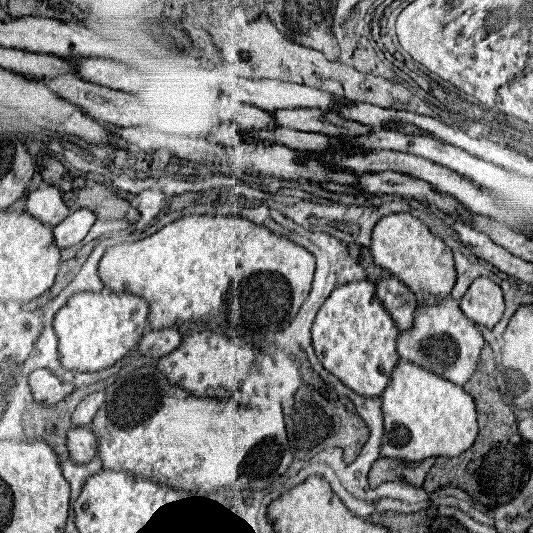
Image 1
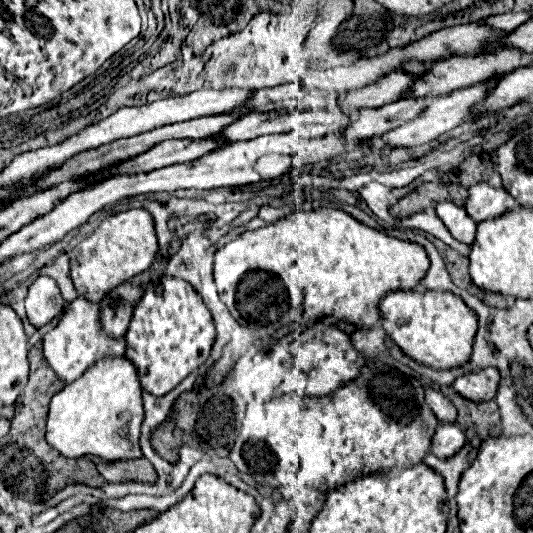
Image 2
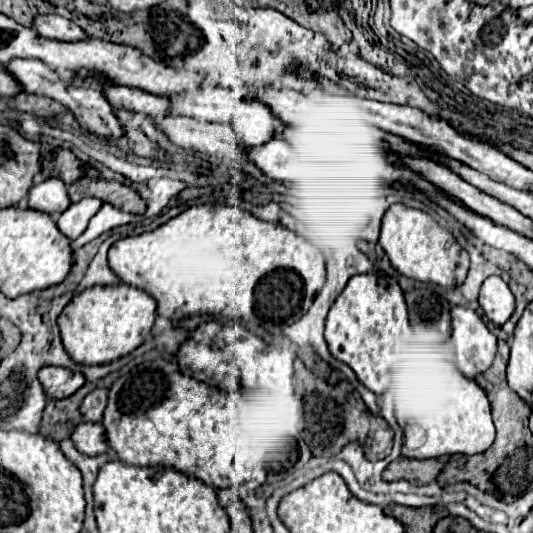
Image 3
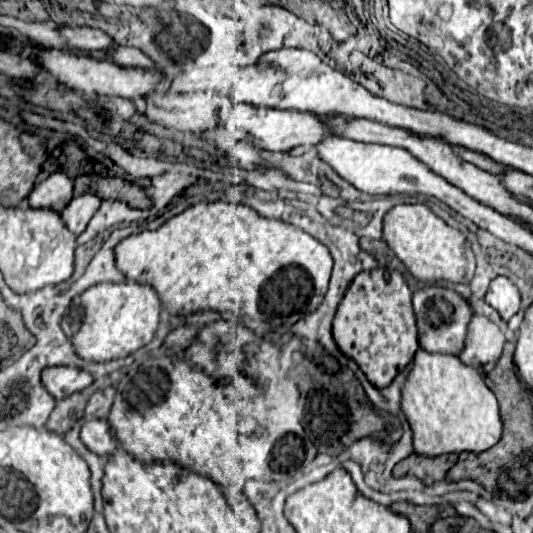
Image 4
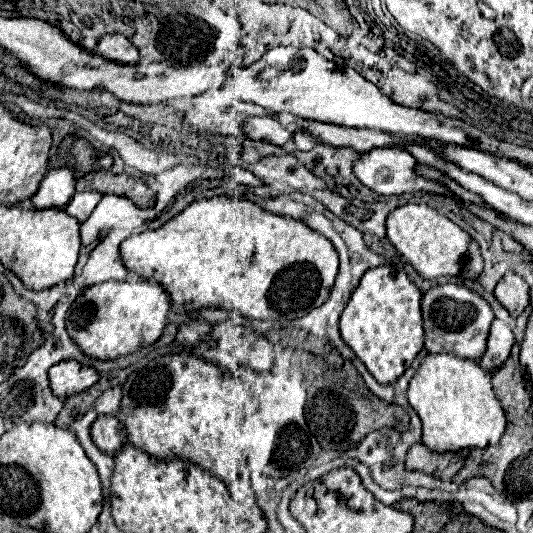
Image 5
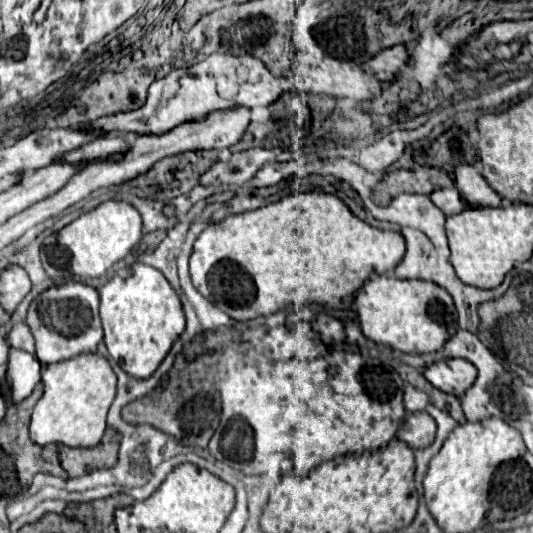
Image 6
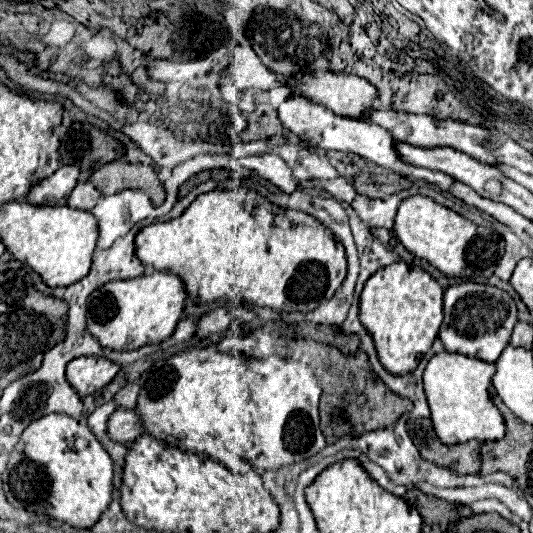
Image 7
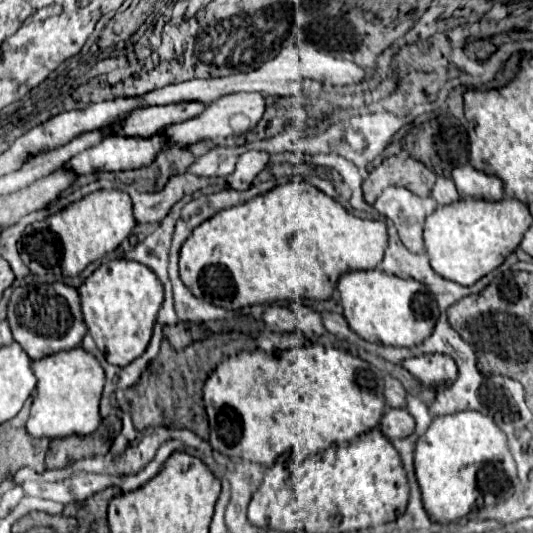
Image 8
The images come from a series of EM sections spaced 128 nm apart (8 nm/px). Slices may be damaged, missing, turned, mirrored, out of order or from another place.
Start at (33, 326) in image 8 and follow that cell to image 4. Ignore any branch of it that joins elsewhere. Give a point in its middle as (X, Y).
(444, 316)

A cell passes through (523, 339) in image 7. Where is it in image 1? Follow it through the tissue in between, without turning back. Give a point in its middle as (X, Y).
(443, 341)

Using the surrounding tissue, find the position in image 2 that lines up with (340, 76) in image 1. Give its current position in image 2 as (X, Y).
(192, 76)

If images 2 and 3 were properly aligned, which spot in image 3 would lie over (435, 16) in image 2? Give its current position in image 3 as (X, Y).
(97, 16)

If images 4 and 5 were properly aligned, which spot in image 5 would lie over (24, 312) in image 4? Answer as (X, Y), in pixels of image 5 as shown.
(24, 312)

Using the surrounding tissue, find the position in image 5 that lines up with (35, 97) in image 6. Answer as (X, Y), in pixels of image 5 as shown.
(497, 97)

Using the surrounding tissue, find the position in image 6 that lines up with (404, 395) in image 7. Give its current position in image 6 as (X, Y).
(128, 395)

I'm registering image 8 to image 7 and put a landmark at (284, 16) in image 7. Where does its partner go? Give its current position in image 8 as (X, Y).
(248, 16)

